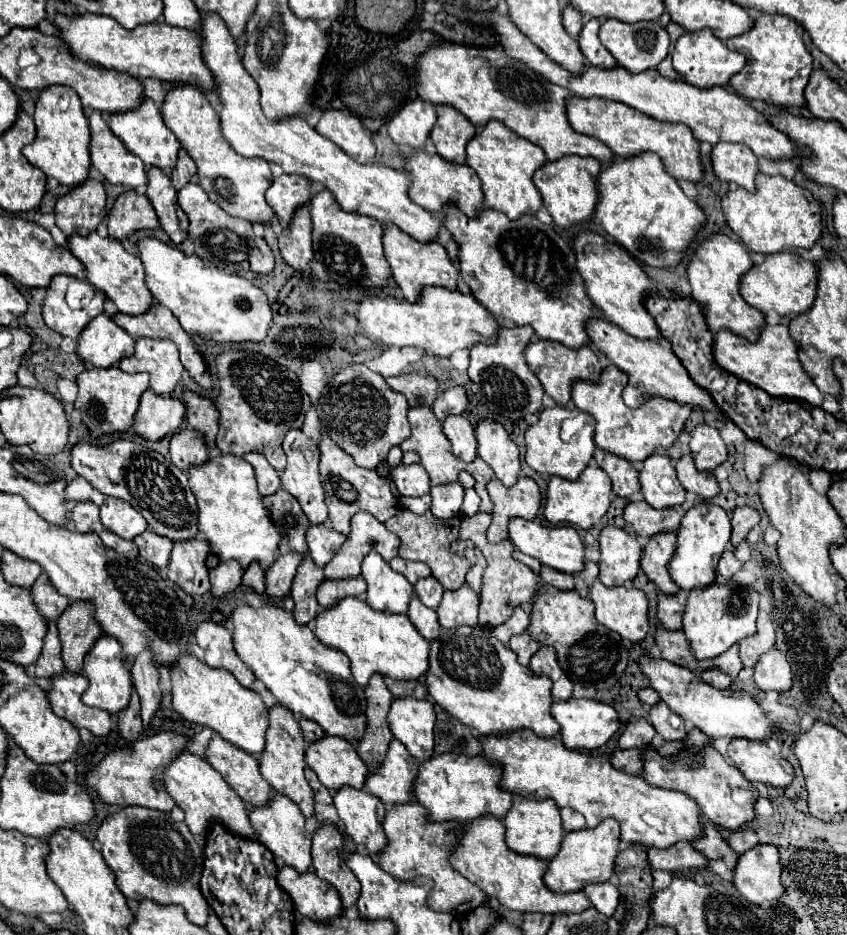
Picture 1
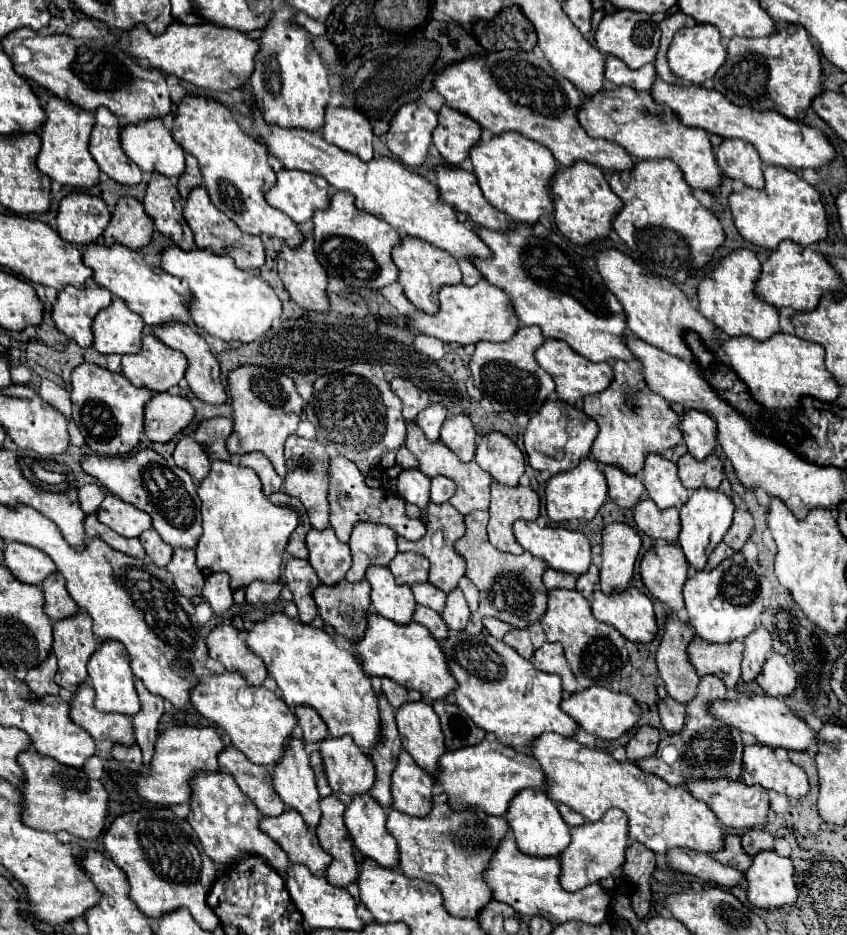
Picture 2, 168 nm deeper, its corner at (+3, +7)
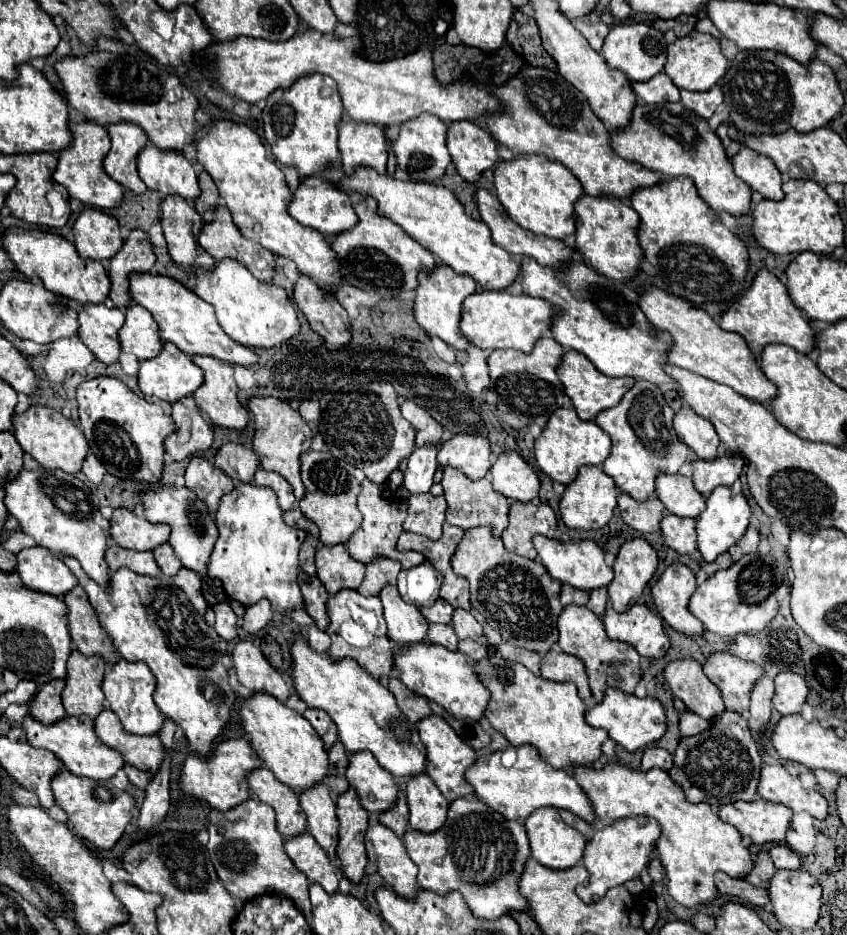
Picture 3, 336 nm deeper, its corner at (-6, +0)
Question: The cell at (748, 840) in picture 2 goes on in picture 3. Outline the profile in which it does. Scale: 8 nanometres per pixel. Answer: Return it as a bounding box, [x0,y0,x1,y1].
[768,845,800,869]

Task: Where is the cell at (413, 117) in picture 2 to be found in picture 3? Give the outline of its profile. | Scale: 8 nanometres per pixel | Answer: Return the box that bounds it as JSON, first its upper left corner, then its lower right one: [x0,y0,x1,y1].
[394,113,452,183]

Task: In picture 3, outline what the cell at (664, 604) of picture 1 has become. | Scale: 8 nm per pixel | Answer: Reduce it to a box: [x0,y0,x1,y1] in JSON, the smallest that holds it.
[664,657,724,721]

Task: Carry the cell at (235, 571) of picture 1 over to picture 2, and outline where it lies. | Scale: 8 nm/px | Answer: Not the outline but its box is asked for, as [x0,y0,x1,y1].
[203,572,233,616]

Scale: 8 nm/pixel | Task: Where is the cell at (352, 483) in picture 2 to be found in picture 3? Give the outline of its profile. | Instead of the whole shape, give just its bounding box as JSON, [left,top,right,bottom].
[346,479,424,569]

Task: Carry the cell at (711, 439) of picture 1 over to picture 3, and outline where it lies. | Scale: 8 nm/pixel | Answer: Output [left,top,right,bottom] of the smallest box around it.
[674,407,720,461]

